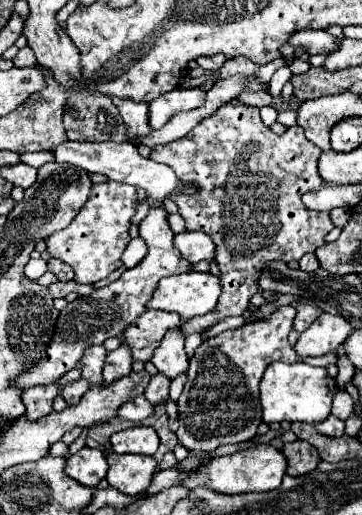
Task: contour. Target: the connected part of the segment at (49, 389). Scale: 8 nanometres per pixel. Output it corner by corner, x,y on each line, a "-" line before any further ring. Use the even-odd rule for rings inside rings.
46,385
46,387
30,387
22,393
22,403
26,405
24,417
30,421
38,421
40,417
46,417
52,411
52,401
58,395
58,385

